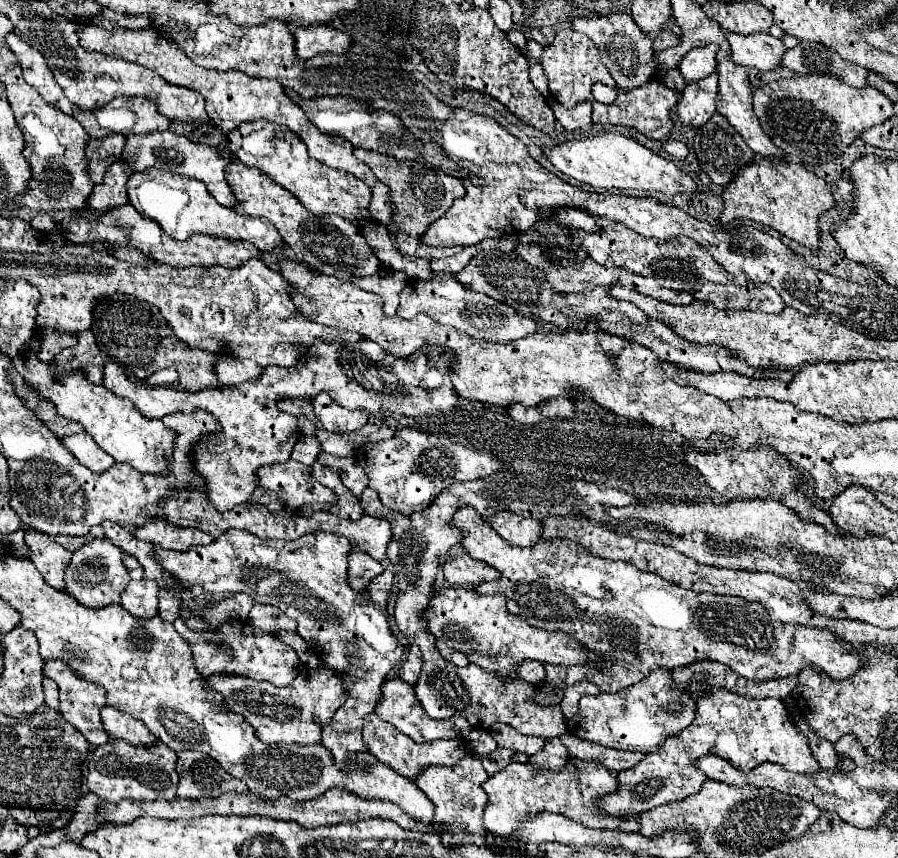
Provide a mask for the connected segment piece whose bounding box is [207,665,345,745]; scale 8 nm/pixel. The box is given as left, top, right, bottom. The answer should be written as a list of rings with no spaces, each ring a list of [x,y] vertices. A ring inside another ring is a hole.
[[[321,665],[321,669],[307,669],[299,673],[289,687],[275,687],[271,683],[255,681],[249,677],[223,677],[213,675],[207,679],[209,685],[225,695],[225,703],[231,711],[245,717],[257,731],[263,743],[297,743],[297,745],[319,745],[321,729],[329,723],[335,709],[345,703],[345,687],[341,679]]]

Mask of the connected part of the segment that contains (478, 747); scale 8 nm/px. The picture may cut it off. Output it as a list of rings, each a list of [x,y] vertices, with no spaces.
[[[473,729],[469,733],[469,737],[467,737],[467,743],[469,743],[471,751],[477,753],[479,757],[483,757],[483,755],[487,755],[487,753],[491,753],[491,751],[497,749],[495,739],[487,731],[483,731],[483,729]]]

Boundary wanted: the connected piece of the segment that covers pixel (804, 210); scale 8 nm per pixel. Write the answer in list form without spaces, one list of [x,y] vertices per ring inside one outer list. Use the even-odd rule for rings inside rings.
[[[757,157],[751,165],[743,167],[725,187],[723,203],[725,209],[719,215],[721,225],[731,223],[733,219],[751,219],[805,245],[811,253],[819,253],[819,217],[837,205],[829,185],[813,171],[791,161],[781,165],[763,157]]]

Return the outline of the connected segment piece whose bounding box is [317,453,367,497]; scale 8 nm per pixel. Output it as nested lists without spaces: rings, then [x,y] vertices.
[[[319,453],[319,463],[323,465],[329,465],[329,467],[337,467],[337,469],[343,469],[343,485],[355,495],[355,497],[361,497],[363,489],[367,487],[367,475],[363,473],[363,469],[353,461],[353,459],[337,459],[333,455],[327,455],[327,453]]]

